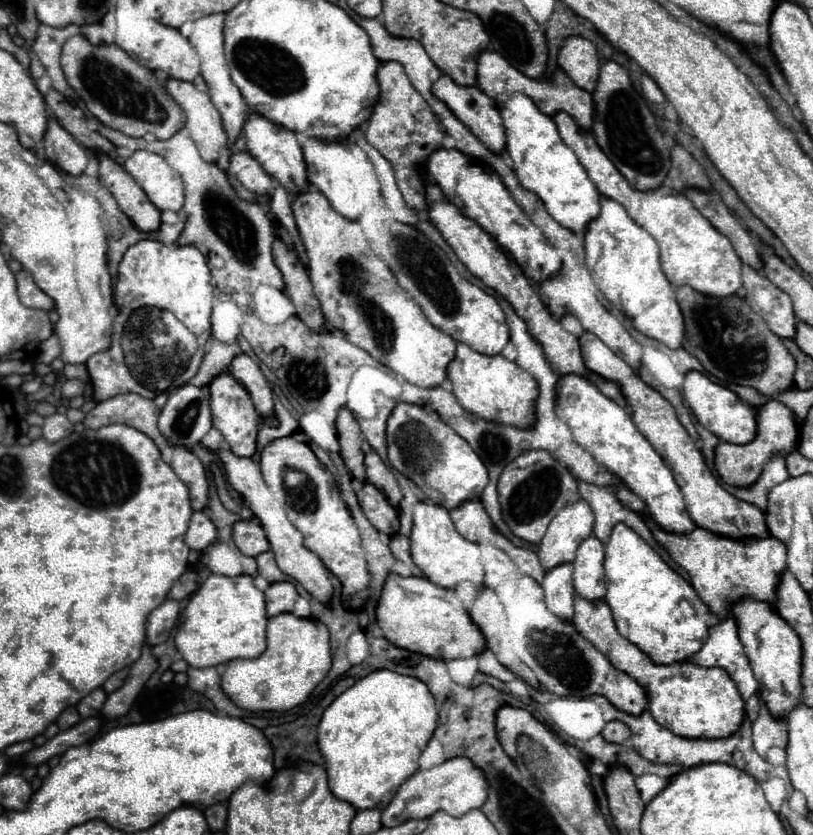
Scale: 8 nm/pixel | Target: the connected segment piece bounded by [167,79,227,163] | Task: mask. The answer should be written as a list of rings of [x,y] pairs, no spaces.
[[[169,79],[167,91],[181,105],[187,115],[187,131],[195,141],[203,161],[217,163],[219,151],[227,145],[227,133],[223,129],[223,121],[211,97],[199,91],[193,83]]]

